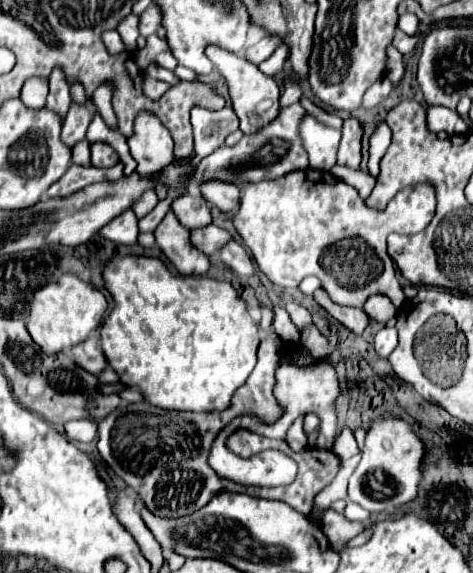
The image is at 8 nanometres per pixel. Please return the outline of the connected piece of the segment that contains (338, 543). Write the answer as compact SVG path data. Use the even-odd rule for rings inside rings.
M327 509L323 515L323 533L329 537L331 545L335 551L343 551L345 545L359 533L363 531L363 523L351 523L343 515L335 513L333 509Z

